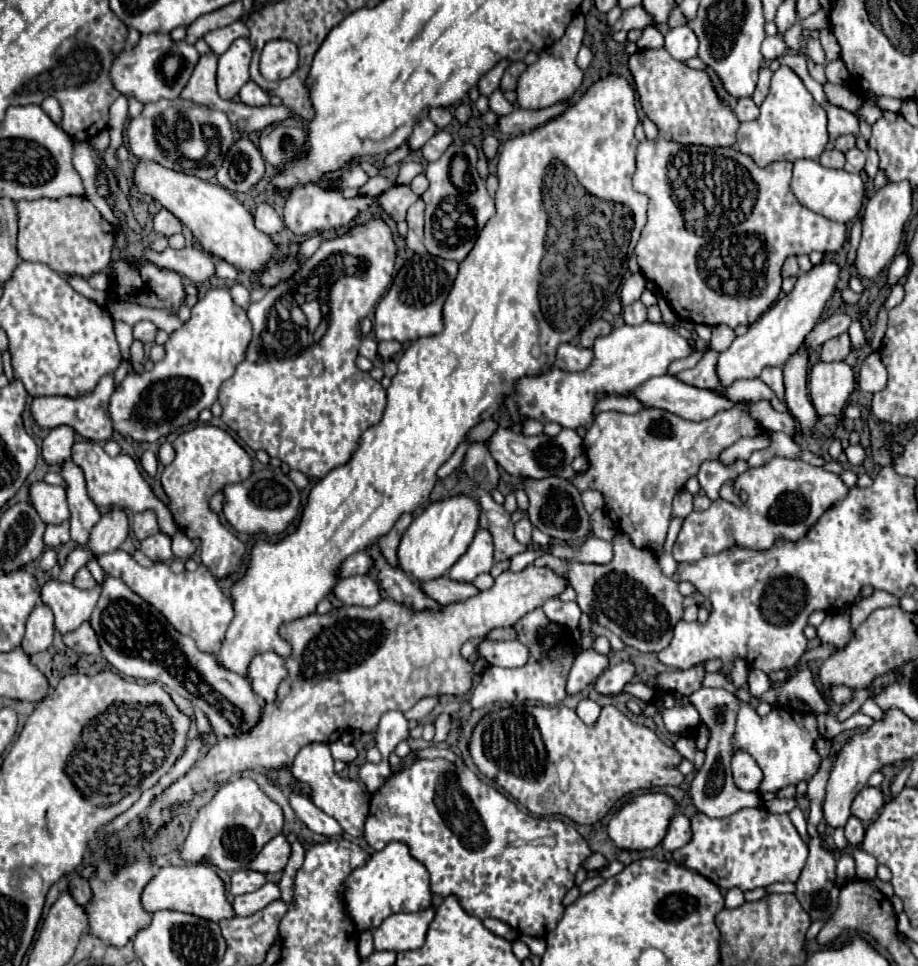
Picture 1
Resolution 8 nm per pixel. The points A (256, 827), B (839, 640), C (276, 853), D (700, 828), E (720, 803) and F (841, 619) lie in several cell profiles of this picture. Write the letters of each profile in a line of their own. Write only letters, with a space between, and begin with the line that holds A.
A
B F
C
D
E

